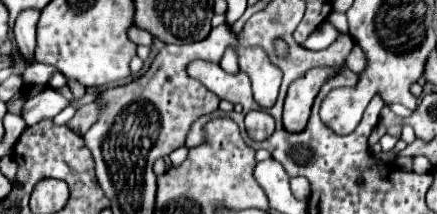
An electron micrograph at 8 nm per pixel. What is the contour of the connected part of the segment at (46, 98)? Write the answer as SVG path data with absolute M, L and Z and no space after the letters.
M50 87L50 89L44 89L42 93L38 93L26 101L22 119L28 123L28 117L32 117L32 121L38 123L42 119L52 119L64 107L68 107L68 99L64 99L58 91L54 91Z

